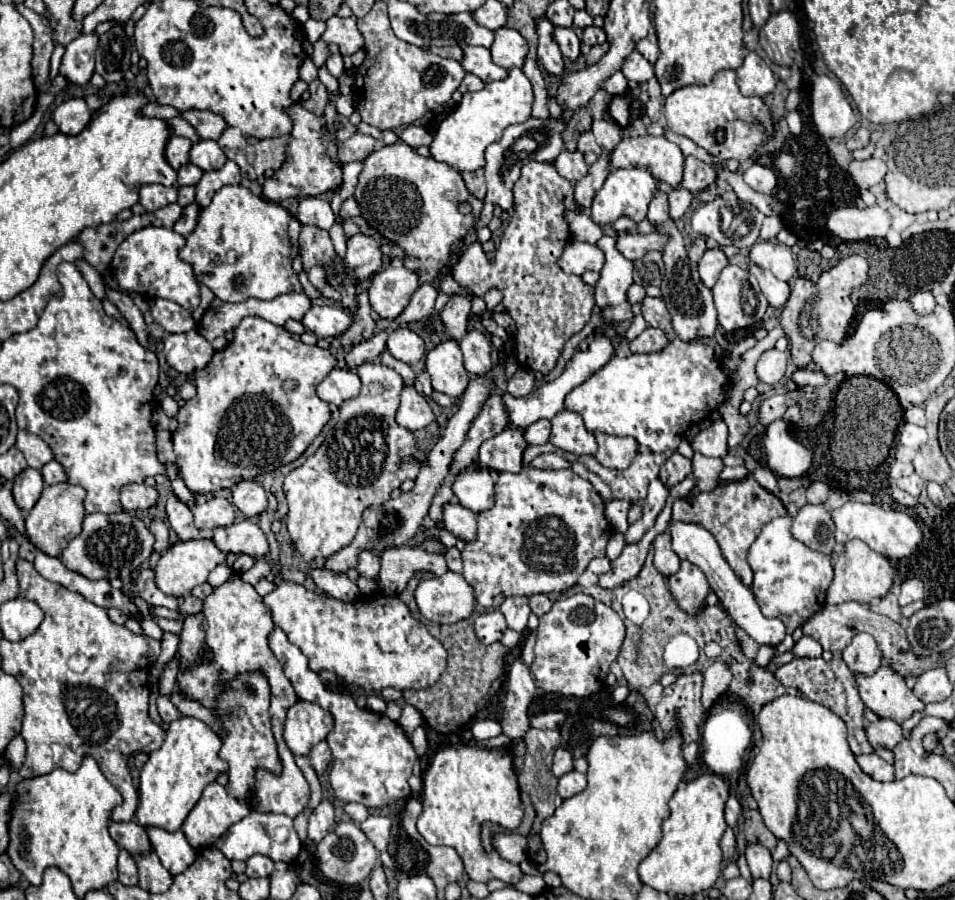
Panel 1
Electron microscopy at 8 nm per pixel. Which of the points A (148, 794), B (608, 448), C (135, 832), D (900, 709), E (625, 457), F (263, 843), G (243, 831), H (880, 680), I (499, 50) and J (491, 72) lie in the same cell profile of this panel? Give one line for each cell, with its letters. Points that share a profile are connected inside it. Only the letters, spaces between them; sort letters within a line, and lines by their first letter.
A
B E
C
D H
F G
I
J

